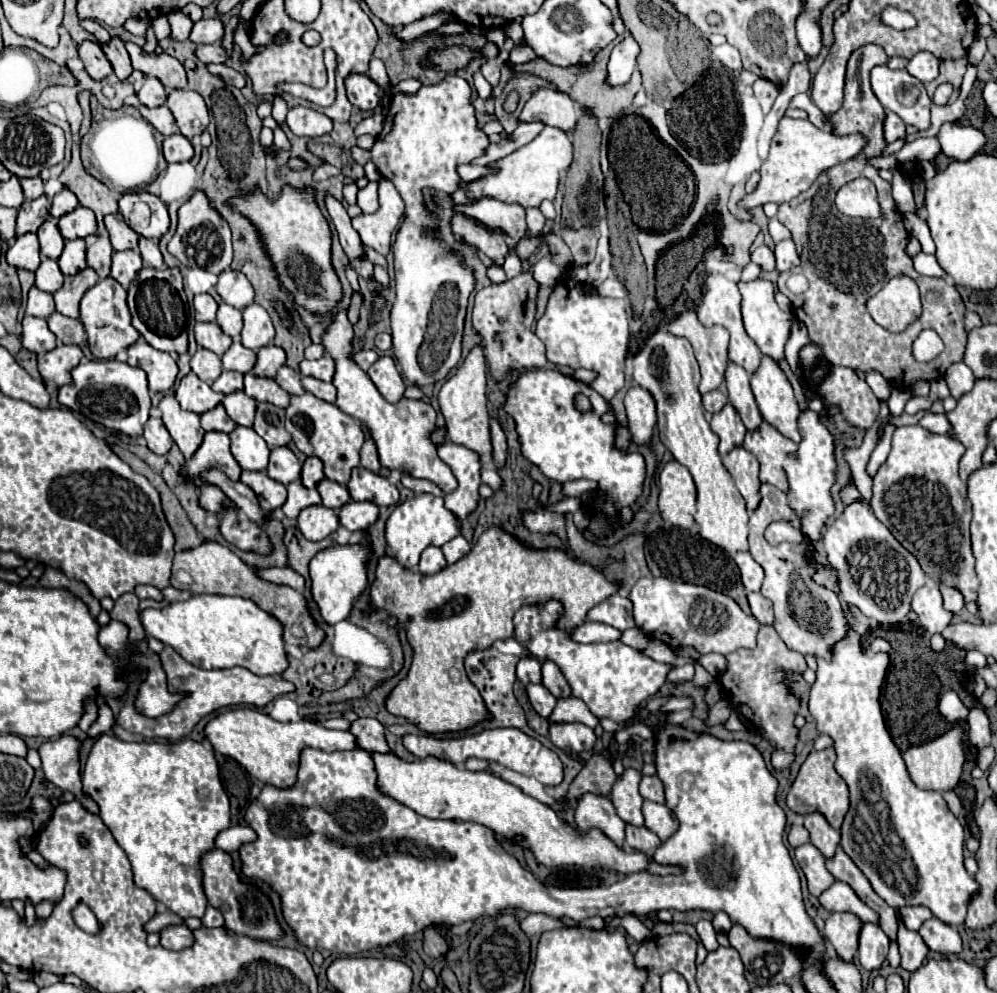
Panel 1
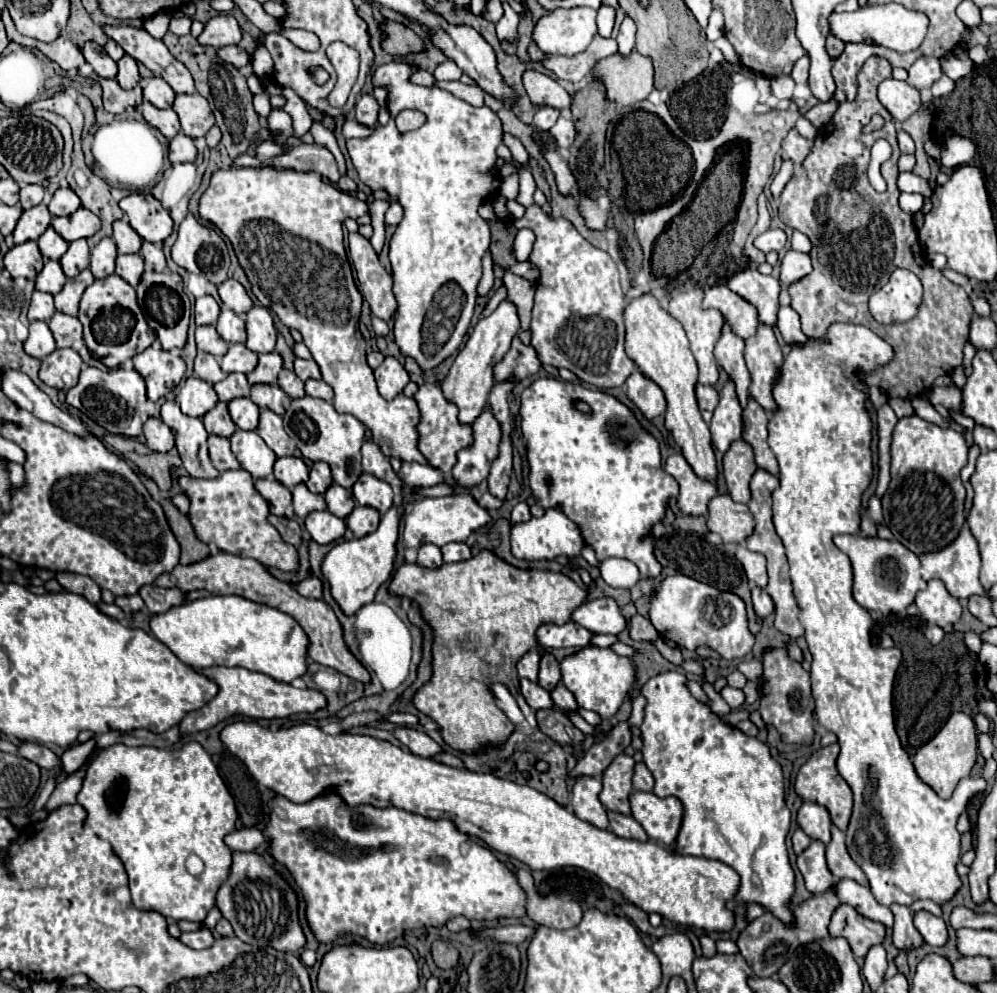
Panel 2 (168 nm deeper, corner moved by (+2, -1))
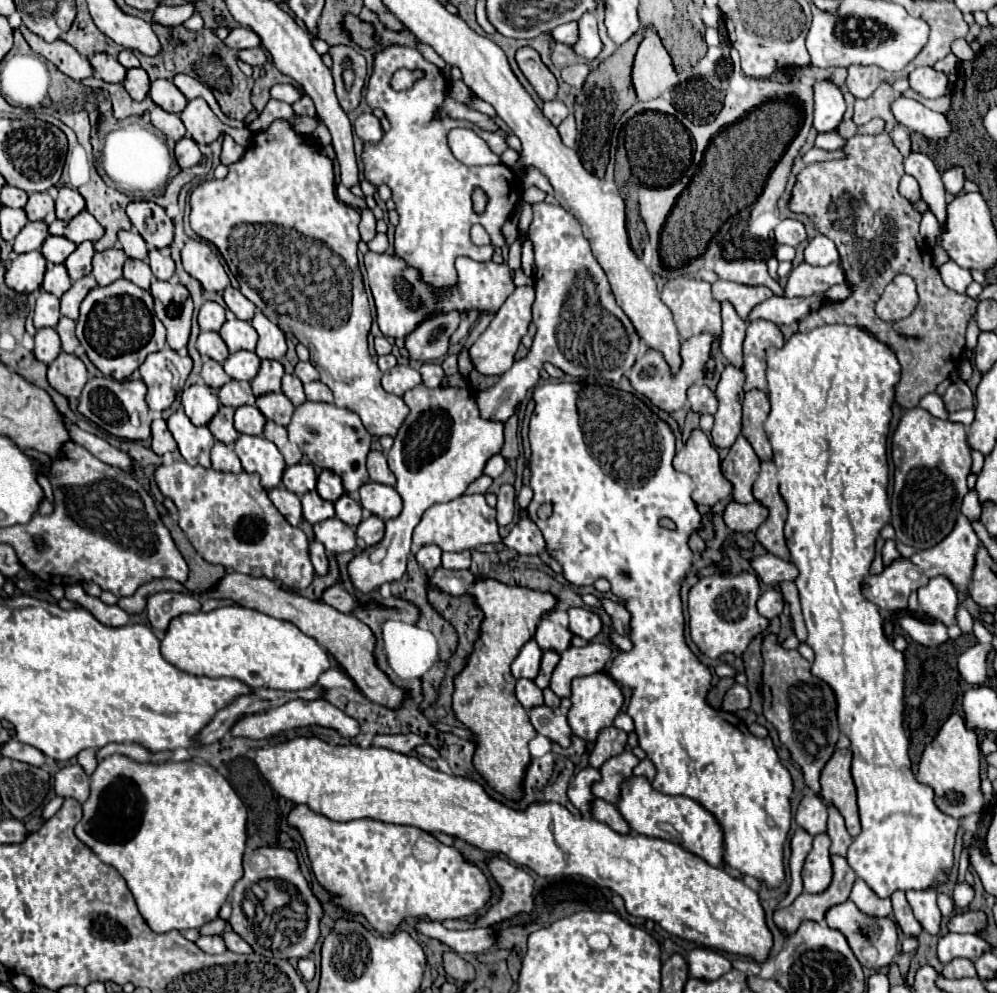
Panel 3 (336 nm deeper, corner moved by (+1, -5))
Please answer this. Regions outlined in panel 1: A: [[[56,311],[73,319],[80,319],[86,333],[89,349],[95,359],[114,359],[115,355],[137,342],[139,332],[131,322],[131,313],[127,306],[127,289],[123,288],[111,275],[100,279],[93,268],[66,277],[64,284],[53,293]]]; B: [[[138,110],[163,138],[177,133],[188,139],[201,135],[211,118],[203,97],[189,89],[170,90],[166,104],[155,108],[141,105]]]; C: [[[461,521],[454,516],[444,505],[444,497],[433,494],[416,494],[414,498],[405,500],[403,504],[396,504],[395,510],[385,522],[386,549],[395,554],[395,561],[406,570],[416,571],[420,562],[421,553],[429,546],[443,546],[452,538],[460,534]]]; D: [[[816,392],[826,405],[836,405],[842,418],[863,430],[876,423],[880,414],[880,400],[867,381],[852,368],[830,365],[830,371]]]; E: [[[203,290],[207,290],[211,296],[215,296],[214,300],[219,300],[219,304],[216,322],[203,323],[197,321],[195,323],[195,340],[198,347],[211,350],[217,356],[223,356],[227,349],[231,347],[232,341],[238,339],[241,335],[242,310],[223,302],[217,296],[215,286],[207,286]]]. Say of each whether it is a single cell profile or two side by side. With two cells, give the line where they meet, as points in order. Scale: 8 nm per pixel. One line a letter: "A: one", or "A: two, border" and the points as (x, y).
A: two, border (100, 279), (82, 296), (79, 302), (80, 318)
B: two, border (166, 104), (174, 118), (179, 132)
C: one
D: one
E: two, border (216, 322), (224, 332), (232, 340)

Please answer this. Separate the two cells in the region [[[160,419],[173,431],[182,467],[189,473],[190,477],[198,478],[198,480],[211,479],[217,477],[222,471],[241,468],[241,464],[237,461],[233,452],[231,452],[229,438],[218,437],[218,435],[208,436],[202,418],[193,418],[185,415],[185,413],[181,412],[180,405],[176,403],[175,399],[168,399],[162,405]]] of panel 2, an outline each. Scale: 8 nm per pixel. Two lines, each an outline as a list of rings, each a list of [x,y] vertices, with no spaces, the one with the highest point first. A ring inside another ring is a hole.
[[[168,399],[161,407],[160,419],[173,431],[182,467],[190,477],[200,480],[219,475],[209,457],[208,434],[202,418],[188,417],[175,399]]]
[[[218,435],[208,436],[208,452],[212,465],[219,472],[241,468],[241,464],[231,452],[229,438]]]

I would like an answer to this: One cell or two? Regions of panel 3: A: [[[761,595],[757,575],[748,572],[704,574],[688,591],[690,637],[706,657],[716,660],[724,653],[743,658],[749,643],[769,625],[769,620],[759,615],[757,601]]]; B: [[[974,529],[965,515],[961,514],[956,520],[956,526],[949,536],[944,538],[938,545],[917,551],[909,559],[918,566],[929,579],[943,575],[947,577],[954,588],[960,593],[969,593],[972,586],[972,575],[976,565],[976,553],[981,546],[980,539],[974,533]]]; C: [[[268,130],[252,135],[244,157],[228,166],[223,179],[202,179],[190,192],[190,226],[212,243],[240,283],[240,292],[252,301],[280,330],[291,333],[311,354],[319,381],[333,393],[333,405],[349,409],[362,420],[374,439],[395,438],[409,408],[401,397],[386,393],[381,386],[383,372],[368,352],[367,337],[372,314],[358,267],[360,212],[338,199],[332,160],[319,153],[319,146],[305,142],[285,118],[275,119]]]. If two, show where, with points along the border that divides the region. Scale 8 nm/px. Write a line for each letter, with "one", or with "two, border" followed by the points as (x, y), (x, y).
A: one
B: one
C: one

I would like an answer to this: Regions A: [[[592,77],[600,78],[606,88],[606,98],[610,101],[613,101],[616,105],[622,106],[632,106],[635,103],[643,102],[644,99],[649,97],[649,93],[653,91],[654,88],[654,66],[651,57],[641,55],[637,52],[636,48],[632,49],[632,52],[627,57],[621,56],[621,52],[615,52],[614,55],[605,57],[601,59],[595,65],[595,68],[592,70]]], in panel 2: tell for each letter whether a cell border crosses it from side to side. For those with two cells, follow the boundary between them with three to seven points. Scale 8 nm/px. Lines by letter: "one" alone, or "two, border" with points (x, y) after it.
A: one

